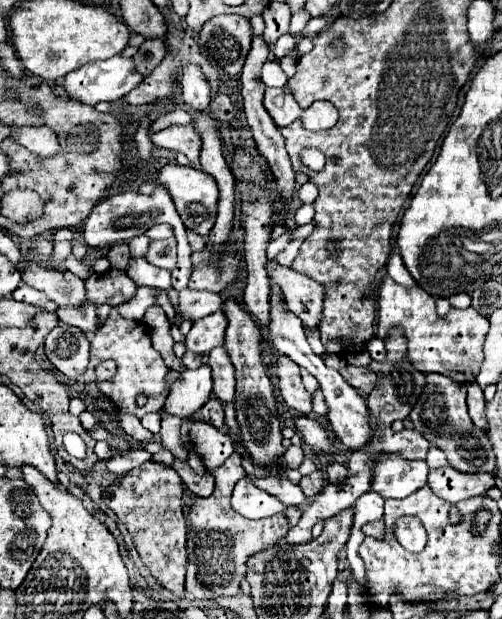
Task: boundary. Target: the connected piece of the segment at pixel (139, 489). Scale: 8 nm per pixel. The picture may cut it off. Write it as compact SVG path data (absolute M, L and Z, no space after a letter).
M145 462L139 468L123 474L115 484L105 488L101 496L109 510L127 526L133 536L137 554L151 576L177 598L185 592L185 564L187 564L187 524L183 518L183 482L172 467Z

